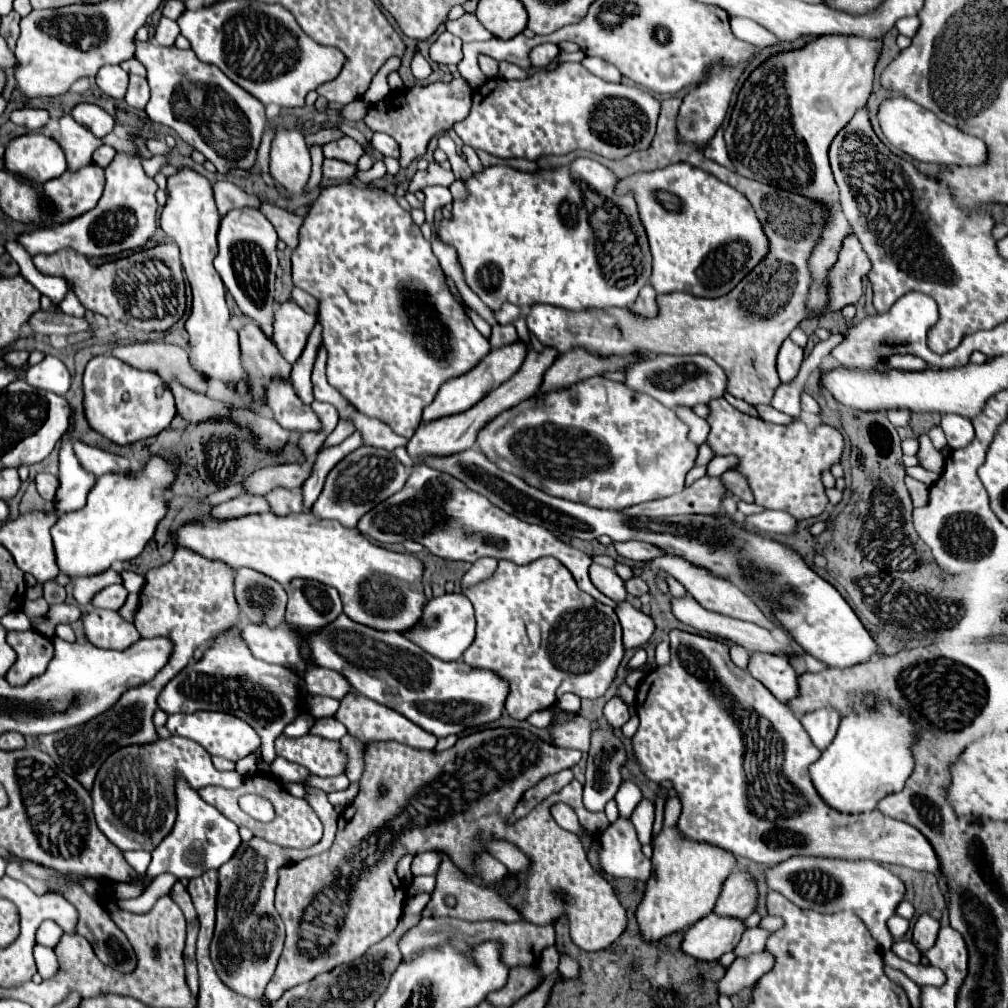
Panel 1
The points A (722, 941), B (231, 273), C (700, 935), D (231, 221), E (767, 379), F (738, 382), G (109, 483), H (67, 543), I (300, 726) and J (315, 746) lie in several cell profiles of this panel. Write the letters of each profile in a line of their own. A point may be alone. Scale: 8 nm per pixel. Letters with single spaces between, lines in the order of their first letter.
A C
B D
E F
G H
I
J

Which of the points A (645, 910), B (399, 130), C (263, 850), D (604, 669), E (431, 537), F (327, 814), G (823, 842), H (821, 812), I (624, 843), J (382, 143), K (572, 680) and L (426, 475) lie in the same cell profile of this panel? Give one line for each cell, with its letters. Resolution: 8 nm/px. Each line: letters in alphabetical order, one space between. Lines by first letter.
A
B
C F
D K
E L
G H
I
J

